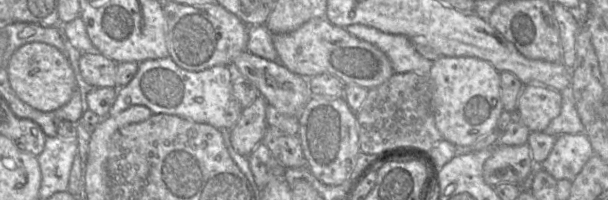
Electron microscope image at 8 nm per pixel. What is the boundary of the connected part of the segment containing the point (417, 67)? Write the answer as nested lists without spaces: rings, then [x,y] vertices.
[[[350,25],[345,29],[351,35],[383,52],[390,60],[394,73],[429,74],[433,62],[416,51],[410,38],[404,35],[387,34],[365,25]]]

